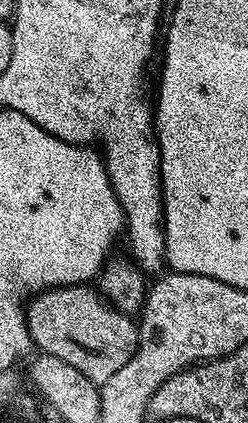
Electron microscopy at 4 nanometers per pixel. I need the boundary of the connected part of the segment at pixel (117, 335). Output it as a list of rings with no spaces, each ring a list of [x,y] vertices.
[[[77,285],[75,287],[53,287],[41,291],[29,298],[26,303],[26,318],[28,320],[28,338],[40,346],[45,355],[59,357],[66,365],[74,365],[94,384],[105,383],[130,361],[130,357],[140,344],[140,328],[137,320],[131,314],[119,311],[112,306],[99,290],[92,285]]]

